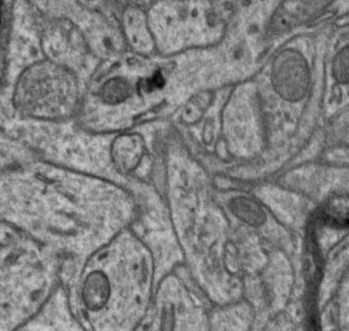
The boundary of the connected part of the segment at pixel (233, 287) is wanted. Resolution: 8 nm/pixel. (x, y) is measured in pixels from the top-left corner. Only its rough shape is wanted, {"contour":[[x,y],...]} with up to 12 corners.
{"contour":[[173,133],[164,199],[184,264],[215,306],[243,298],[224,264],[212,176]]}

